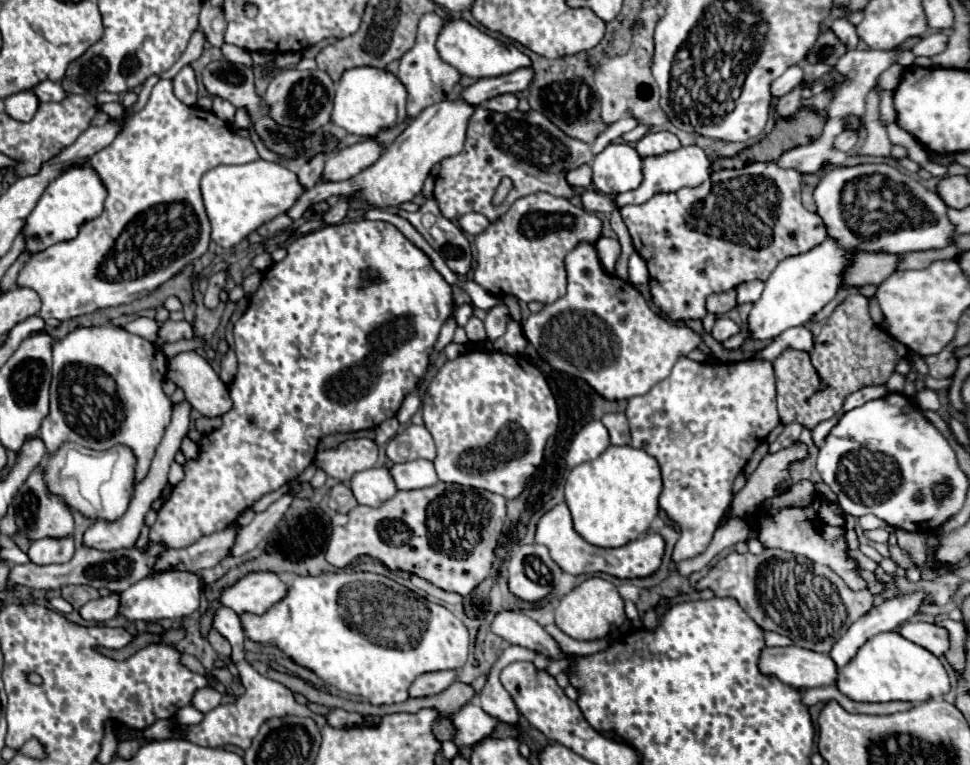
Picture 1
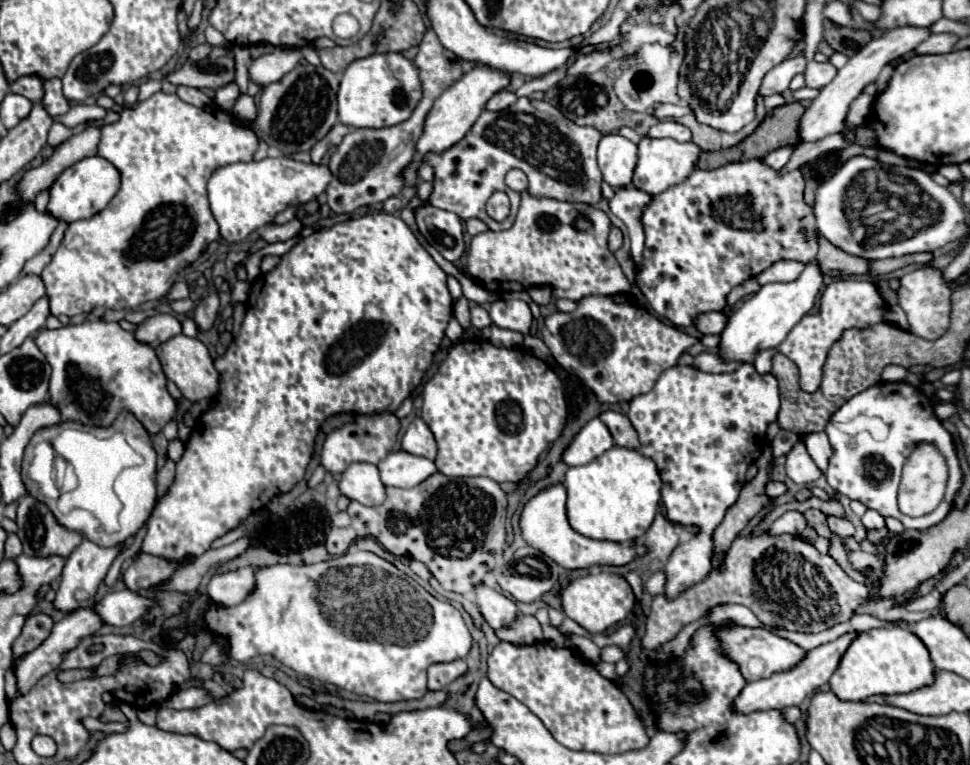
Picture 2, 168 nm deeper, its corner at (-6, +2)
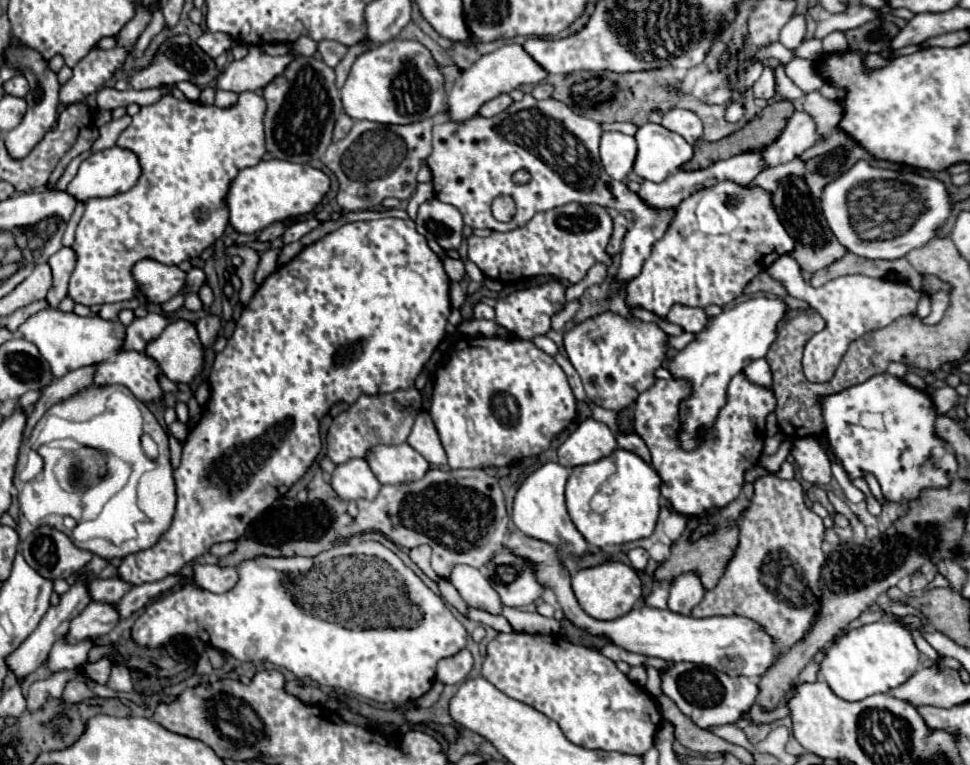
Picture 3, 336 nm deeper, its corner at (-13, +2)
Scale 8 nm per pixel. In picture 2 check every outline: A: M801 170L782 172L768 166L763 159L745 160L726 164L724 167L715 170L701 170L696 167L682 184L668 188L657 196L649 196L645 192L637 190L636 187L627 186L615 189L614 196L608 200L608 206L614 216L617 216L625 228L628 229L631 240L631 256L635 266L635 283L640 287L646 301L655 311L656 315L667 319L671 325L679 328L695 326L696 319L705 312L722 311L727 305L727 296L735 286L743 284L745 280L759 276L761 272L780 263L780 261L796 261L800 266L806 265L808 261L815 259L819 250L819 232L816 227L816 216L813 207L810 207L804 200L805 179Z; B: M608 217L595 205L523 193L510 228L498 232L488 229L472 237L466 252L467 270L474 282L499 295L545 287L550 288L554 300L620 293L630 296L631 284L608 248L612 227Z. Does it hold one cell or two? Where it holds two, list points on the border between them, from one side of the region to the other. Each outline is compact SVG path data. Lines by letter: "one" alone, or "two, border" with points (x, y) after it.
A: two, border (651, 197), (640, 210), (640, 226), (643, 230), (644, 245), (641, 267), (635, 271)
B: one

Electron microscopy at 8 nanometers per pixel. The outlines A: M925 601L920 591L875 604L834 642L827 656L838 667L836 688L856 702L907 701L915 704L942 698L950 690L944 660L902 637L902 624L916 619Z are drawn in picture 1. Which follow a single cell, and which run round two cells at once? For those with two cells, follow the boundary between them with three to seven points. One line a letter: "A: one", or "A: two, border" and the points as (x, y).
A: two, border (899, 630), (882, 631), (870, 637), (839, 669)

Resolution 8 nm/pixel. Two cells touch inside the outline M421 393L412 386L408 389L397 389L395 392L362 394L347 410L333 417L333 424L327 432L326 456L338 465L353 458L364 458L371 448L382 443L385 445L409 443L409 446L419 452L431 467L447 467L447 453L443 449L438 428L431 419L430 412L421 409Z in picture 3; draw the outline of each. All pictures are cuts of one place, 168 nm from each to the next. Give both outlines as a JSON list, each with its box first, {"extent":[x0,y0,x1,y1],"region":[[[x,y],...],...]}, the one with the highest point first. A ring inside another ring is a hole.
[{"extent":[326,386,422,465],"region":[[[415,386],[408,389],[397,389],[395,392],[379,393],[374,395],[362,394],[357,401],[349,405],[347,410],[333,417],[333,424],[327,432],[326,456],[336,465],[344,464],[353,458],[364,458],[371,448],[385,443],[385,445],[399,445],[406,443],[407,438],[413,429],[414,420],[417,414],[422,411],[422,392]]]},{"extent":[406,410,447,467],"region":[[[422,410],[417,414],[406,443],[419,452],[431,467],[447,467],[447,453],[443,449],[438,428],[431,419],[430,412]]]}]

